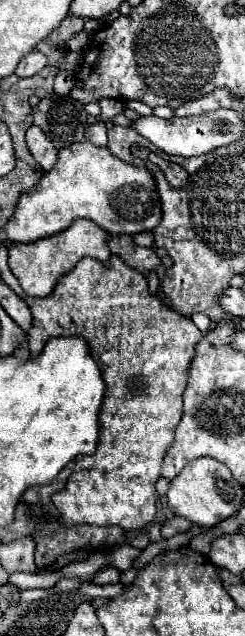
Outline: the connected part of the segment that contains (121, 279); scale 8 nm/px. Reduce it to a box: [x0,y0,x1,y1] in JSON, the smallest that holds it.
[21,255,203,531]

